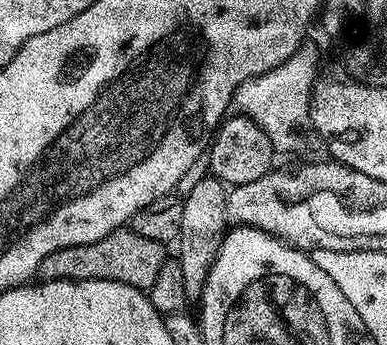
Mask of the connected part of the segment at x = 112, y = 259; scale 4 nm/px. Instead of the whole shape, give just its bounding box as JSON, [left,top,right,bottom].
[38,228,168,292]

